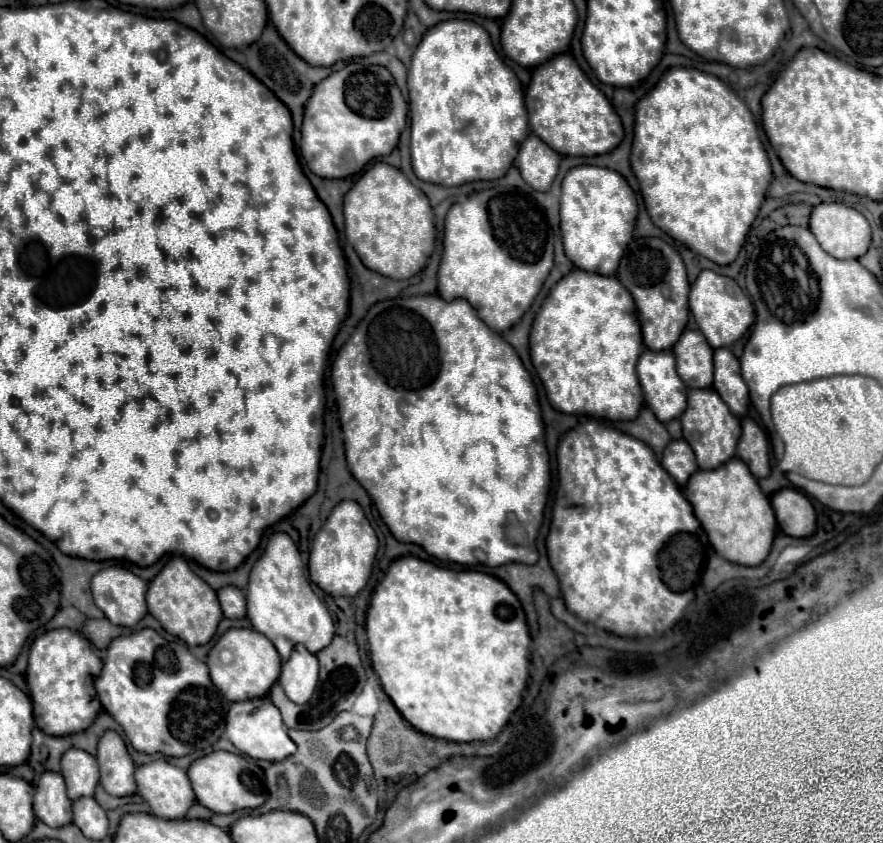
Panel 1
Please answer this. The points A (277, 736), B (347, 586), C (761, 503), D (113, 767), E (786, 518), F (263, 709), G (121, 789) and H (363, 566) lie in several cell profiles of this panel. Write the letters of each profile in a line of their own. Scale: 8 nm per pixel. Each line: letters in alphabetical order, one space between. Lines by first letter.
A F
B H
C
D G
E

